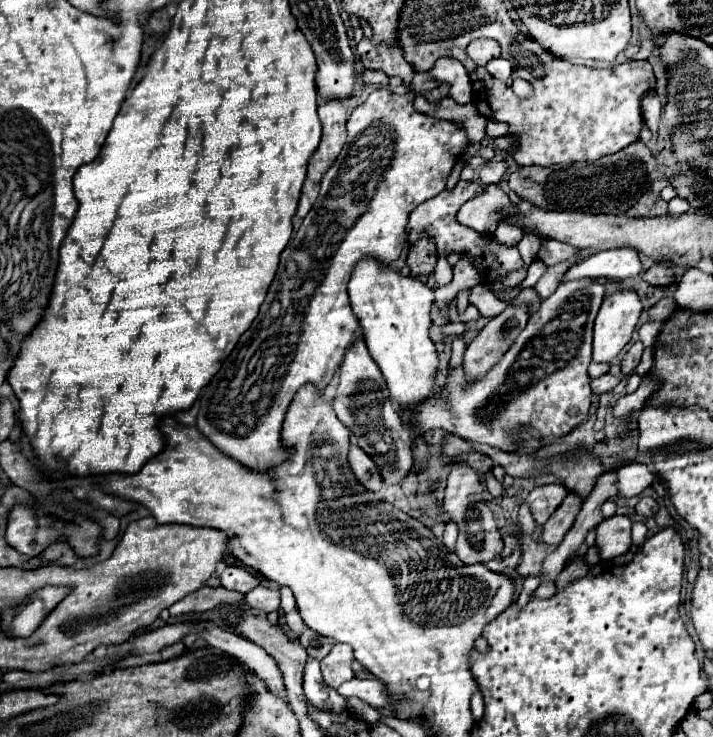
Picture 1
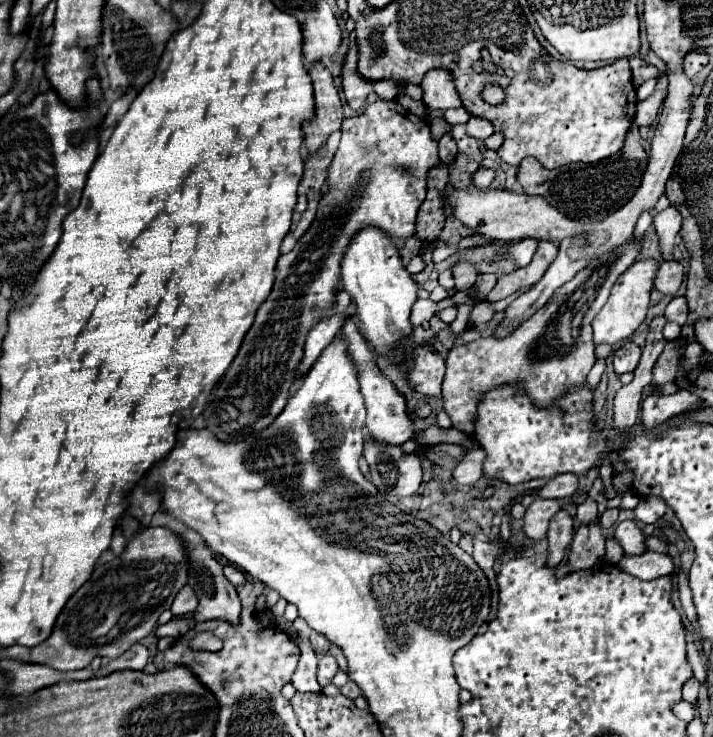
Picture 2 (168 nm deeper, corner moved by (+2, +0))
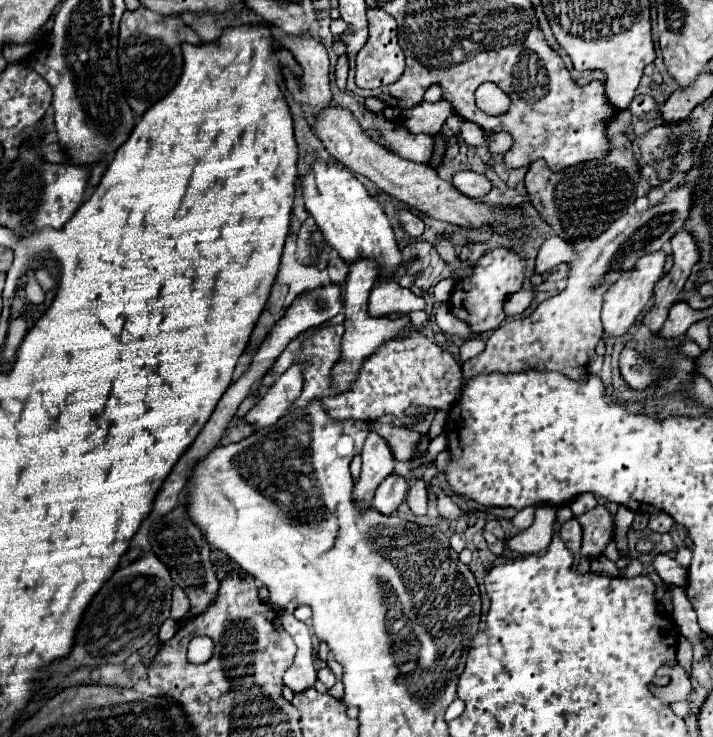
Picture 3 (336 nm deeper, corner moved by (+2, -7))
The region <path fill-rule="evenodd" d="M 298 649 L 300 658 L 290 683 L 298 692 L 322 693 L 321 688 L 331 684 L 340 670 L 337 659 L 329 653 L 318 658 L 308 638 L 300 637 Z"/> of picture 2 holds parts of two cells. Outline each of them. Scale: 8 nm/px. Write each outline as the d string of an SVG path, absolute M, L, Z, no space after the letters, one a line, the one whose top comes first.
M300 637L298 649L300 649L300 658L290 683L298 692L322 693L322 686L316 678L318 657L311 648L310 639Z
M327 653L324 657L318 658L318 668L316 673L317 682L322 687L329 685L333 682L333 677L340 670L335 656Z

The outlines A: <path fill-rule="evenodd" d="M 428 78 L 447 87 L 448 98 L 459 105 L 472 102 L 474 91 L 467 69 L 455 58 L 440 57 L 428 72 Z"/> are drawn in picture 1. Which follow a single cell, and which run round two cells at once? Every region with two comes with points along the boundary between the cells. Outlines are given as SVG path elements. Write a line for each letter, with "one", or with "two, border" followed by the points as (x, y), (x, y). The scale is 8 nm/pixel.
A: one

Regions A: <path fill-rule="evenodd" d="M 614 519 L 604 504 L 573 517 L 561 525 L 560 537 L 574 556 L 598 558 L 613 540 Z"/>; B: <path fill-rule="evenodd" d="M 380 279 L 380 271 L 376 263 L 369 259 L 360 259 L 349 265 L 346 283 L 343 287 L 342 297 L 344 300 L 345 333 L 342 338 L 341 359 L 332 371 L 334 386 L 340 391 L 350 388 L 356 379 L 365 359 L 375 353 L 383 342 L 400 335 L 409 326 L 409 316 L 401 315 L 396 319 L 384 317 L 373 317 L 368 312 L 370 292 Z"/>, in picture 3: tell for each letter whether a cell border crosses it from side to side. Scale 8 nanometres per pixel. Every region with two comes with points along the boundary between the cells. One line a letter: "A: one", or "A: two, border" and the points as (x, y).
A: two, border (576, 517), (575, 519), (581, 527), (579, 555)
B: one

